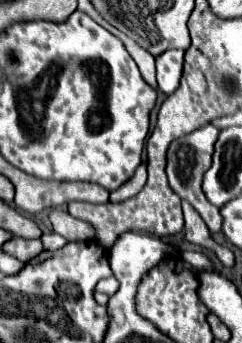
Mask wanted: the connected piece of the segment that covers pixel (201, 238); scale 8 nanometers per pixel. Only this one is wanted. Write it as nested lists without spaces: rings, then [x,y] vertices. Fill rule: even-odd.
[[[182,201],[182,211],[184,211],[184,221],[186,221],[184,233],[188,242],[198,245],[214,245],[210,237],[210,229],[202,221],[202,217],[196,215],[194,207],[188,201]]]

